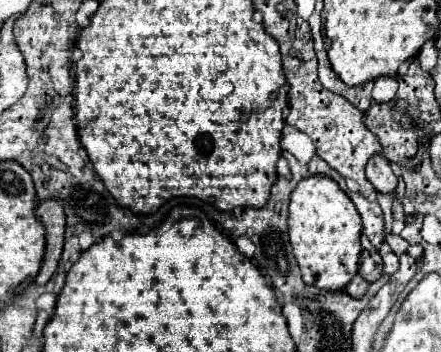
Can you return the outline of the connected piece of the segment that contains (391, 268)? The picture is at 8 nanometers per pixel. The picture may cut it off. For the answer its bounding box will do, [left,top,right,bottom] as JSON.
[377,243,399,275]

